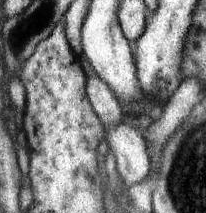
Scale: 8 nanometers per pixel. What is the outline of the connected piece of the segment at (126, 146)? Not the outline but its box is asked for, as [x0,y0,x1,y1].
[104,123,151,185]

